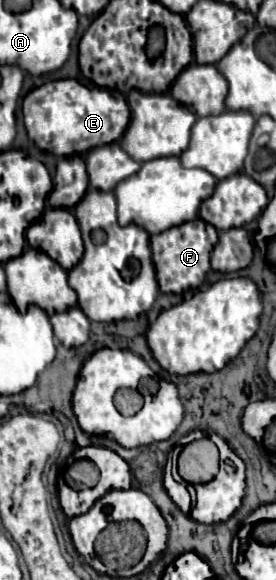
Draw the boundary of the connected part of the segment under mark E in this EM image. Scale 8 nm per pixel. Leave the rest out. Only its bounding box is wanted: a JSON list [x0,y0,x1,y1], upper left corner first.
[22,79,130,155]

